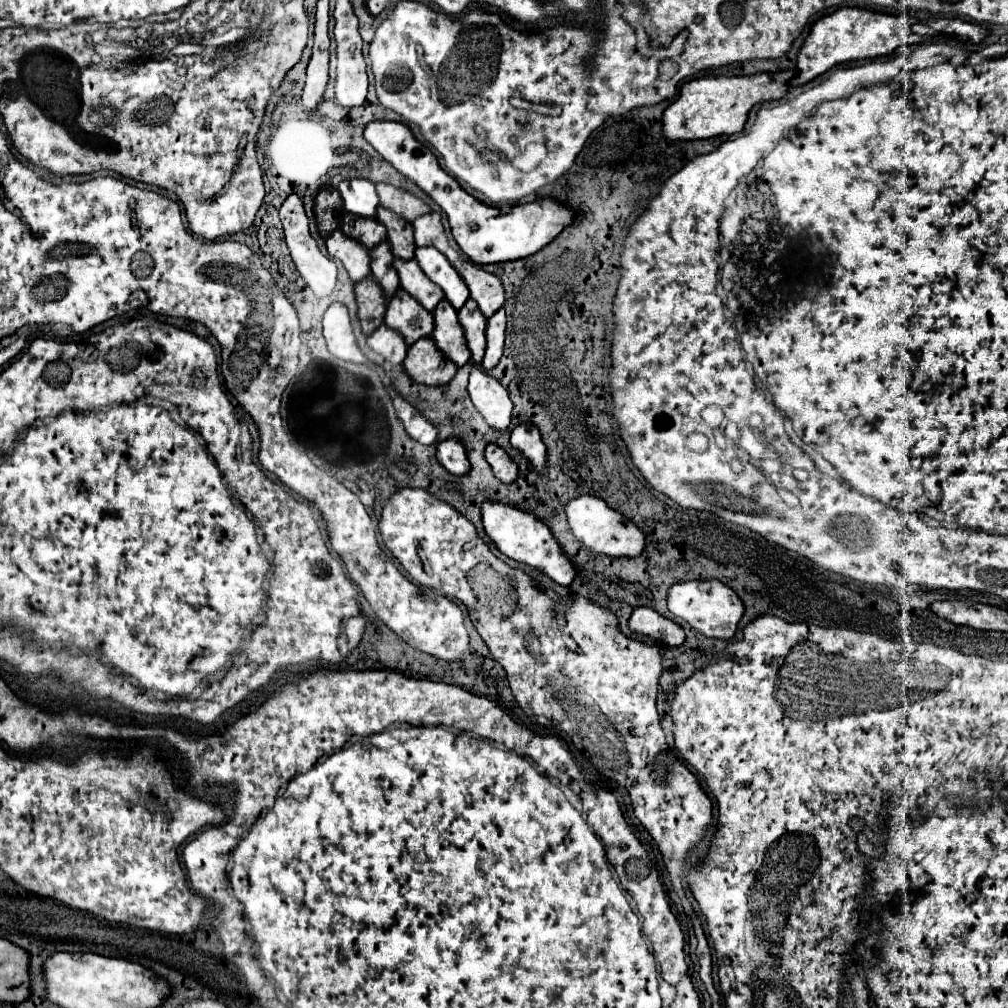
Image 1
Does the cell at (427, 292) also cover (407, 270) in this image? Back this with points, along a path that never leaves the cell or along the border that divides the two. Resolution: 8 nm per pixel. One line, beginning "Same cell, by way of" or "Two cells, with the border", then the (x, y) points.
Same cell, by way of (416, 282)

